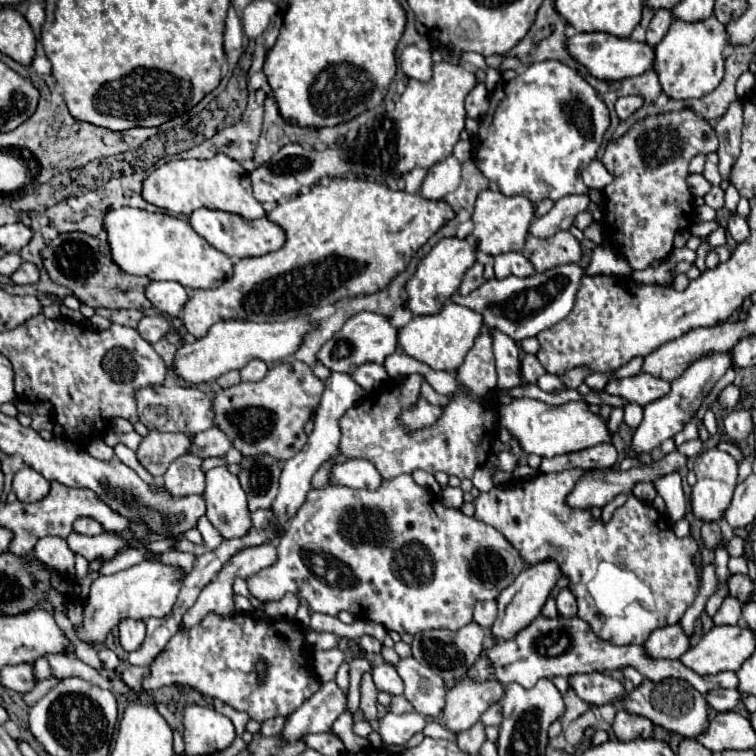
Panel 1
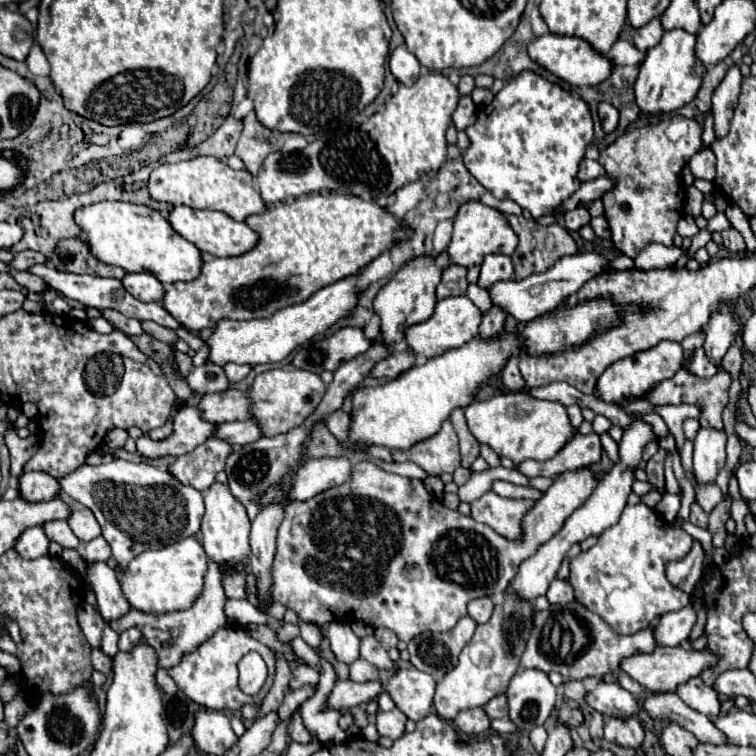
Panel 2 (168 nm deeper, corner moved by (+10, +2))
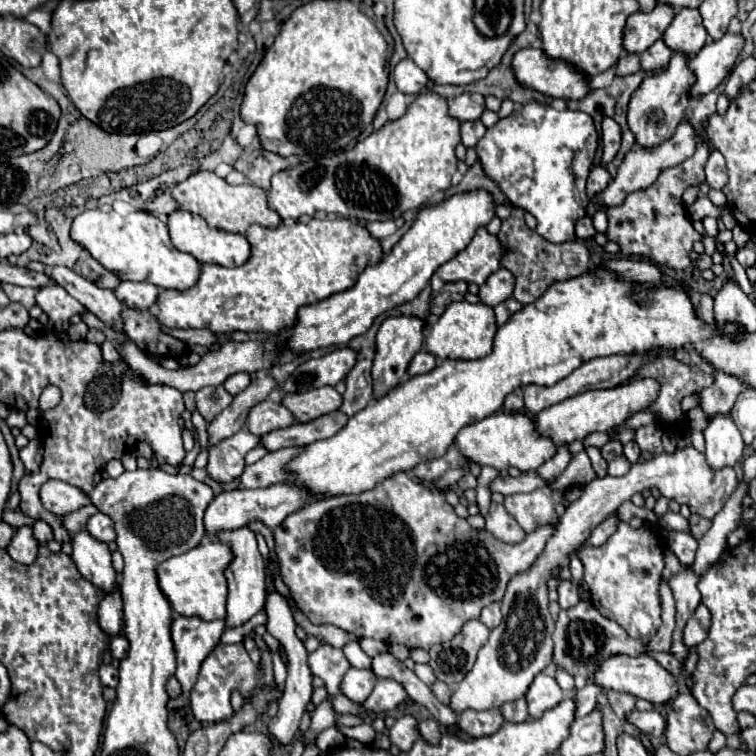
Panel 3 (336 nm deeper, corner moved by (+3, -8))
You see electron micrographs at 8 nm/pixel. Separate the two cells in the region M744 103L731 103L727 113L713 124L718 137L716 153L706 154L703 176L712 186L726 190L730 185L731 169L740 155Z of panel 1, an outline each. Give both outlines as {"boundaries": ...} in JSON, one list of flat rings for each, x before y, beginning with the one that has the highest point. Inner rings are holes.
{"boundaries":[[[740,99,731,103,727,113,713,124,718,137,718,171,721,175,720,188,726,190,730,185,731,169,740,155,743,126,744,103]],[[717,153,706,154,706,157,707,158,705,158,705,169,703,170,703,176,712,186,720,186,722,179,718,171]]]}

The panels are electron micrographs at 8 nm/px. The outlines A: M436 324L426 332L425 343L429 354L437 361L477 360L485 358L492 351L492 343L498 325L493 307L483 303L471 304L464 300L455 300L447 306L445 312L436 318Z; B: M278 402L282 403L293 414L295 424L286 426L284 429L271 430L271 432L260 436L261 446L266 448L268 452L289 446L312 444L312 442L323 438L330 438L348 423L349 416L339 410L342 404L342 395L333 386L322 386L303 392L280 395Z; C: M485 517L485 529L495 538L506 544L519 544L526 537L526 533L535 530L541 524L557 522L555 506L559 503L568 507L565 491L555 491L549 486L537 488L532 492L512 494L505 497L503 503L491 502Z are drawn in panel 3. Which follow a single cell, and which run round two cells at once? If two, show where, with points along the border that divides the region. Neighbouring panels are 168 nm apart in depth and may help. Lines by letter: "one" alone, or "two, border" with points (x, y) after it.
A: one
B: two, border (338, 410), (335, 409), (324, 413), (306, 422), (295, 423)
C: two, border (503, 502), (505, 510), (525, 533)

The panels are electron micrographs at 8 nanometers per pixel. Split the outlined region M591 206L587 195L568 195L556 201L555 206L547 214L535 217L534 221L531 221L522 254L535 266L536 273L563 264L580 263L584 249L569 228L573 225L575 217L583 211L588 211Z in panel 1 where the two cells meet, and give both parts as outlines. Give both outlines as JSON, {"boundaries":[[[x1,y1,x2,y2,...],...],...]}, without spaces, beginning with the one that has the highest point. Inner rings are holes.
{"boundaries":[[[568,195,559,201,544,216,535,217,529,225,528,234,535,238,550,238,562,230,569,230,575,217,591,208,587,195]],[[562,230,544,239,528,234,522,254,535,266,536,273,542,273,563,264,579,264,583,251,570,230]]]}

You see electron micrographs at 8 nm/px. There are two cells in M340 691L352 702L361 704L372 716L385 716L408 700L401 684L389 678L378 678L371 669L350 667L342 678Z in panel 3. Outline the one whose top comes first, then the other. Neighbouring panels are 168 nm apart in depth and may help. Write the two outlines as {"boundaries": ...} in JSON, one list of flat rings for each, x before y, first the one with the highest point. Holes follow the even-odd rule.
{"boundaries":[[[350,667,340,683,340,691,352,702,361,704,370,696,378,676,371,669]],[[379,678,370,696,361,703,361,706,372,716,385,716,406,700,408,700,407,693,401,684,389,678]]]}

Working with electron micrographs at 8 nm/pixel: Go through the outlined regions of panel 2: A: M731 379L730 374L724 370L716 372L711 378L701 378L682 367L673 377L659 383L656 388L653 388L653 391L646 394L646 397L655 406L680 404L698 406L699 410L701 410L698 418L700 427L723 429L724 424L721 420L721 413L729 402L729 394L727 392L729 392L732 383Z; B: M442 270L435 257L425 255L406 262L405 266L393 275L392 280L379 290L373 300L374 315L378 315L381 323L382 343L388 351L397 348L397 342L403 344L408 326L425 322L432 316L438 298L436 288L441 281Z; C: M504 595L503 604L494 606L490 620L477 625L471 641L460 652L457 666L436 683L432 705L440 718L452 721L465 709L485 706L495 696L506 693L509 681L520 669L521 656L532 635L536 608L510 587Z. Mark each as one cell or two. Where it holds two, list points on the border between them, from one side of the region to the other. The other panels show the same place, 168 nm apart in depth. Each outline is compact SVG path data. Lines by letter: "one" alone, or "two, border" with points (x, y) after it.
A: one
B: one
C: one

